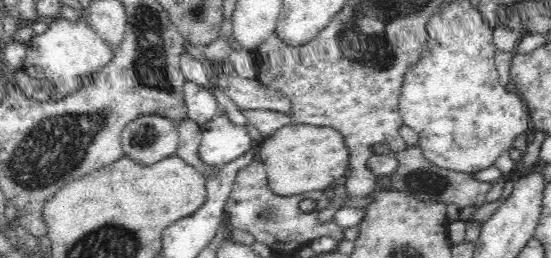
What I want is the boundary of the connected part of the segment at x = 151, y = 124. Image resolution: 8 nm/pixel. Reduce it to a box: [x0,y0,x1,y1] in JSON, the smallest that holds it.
[121,116,179,166]

